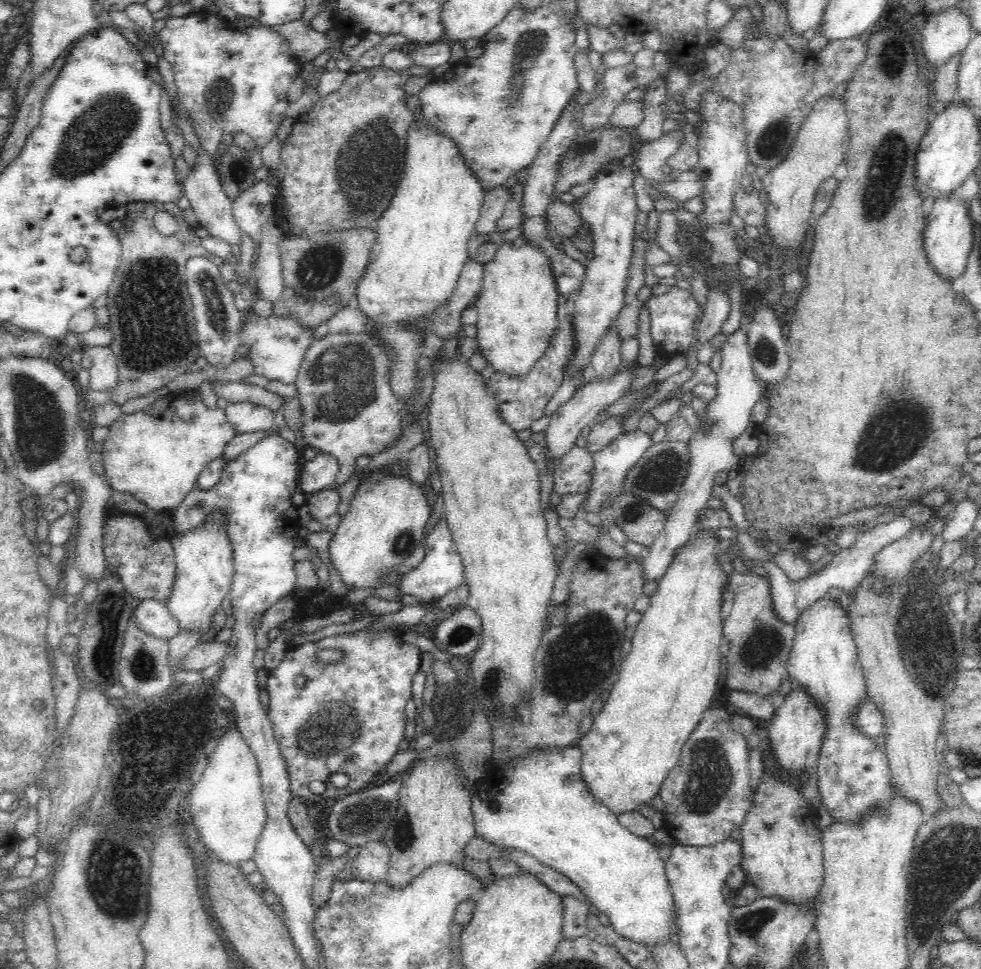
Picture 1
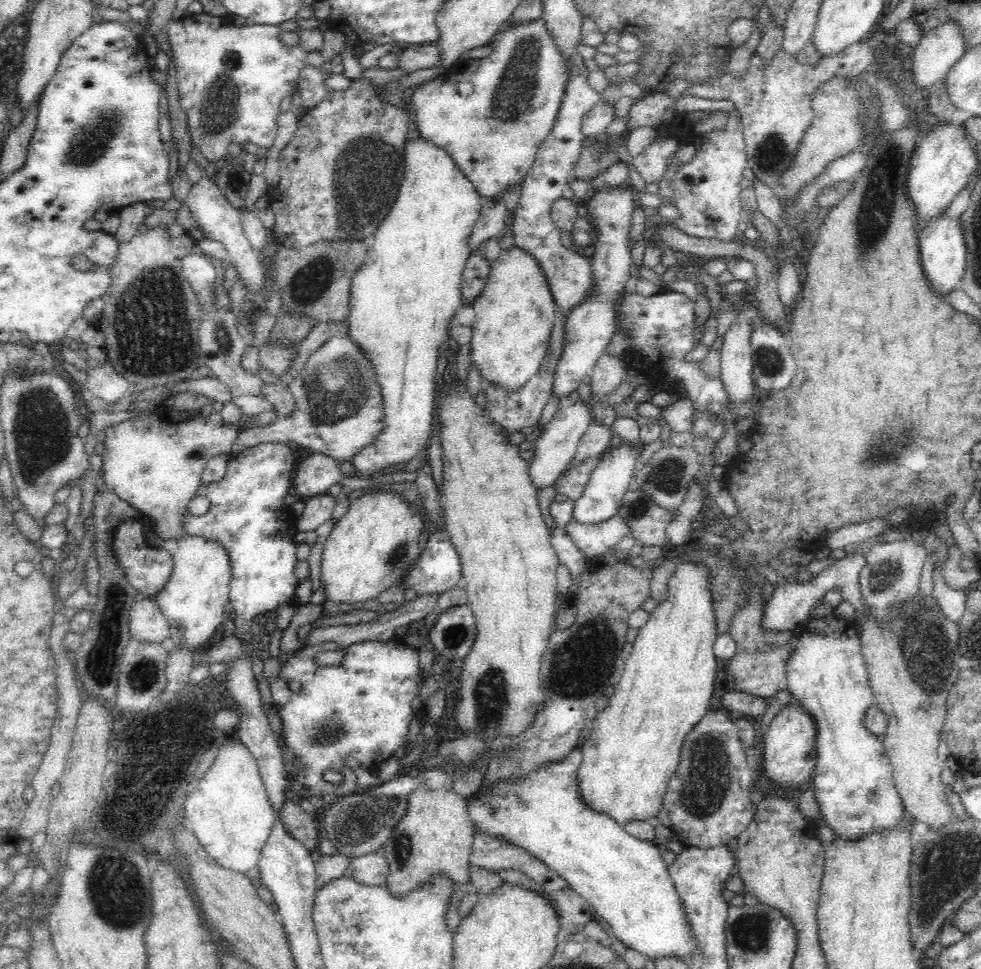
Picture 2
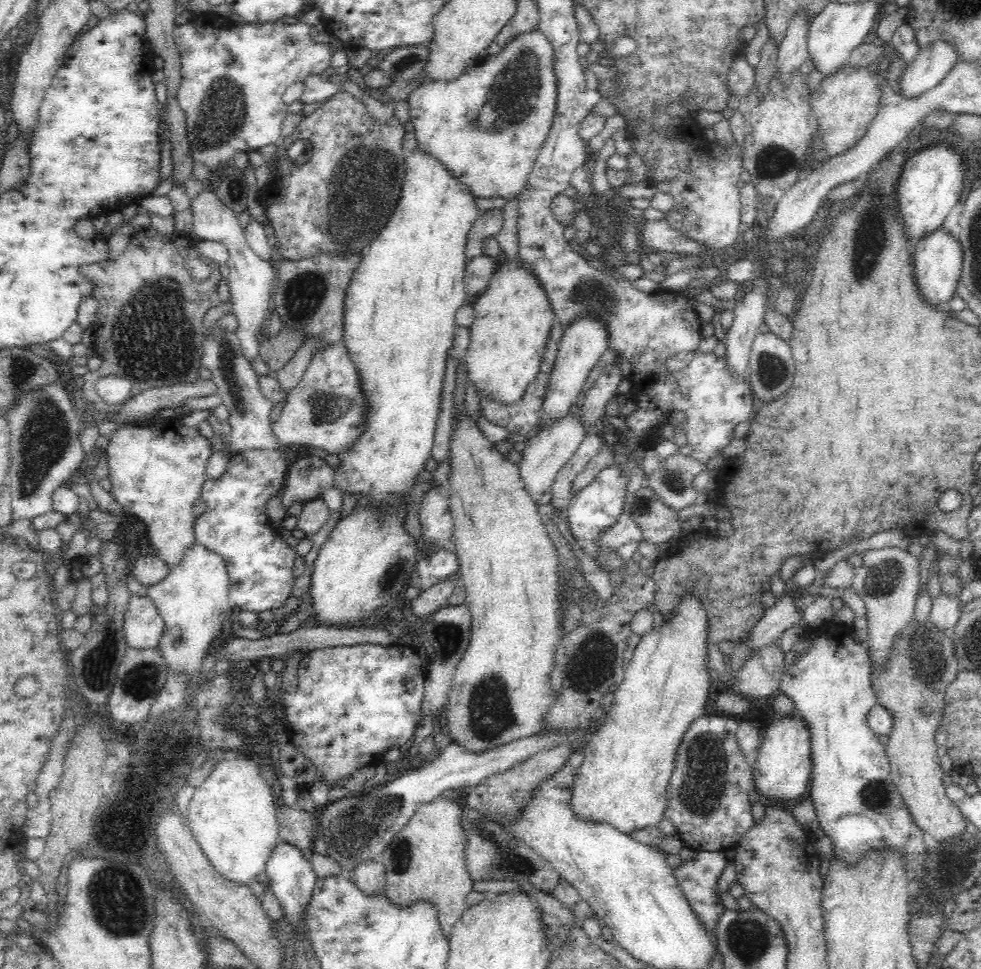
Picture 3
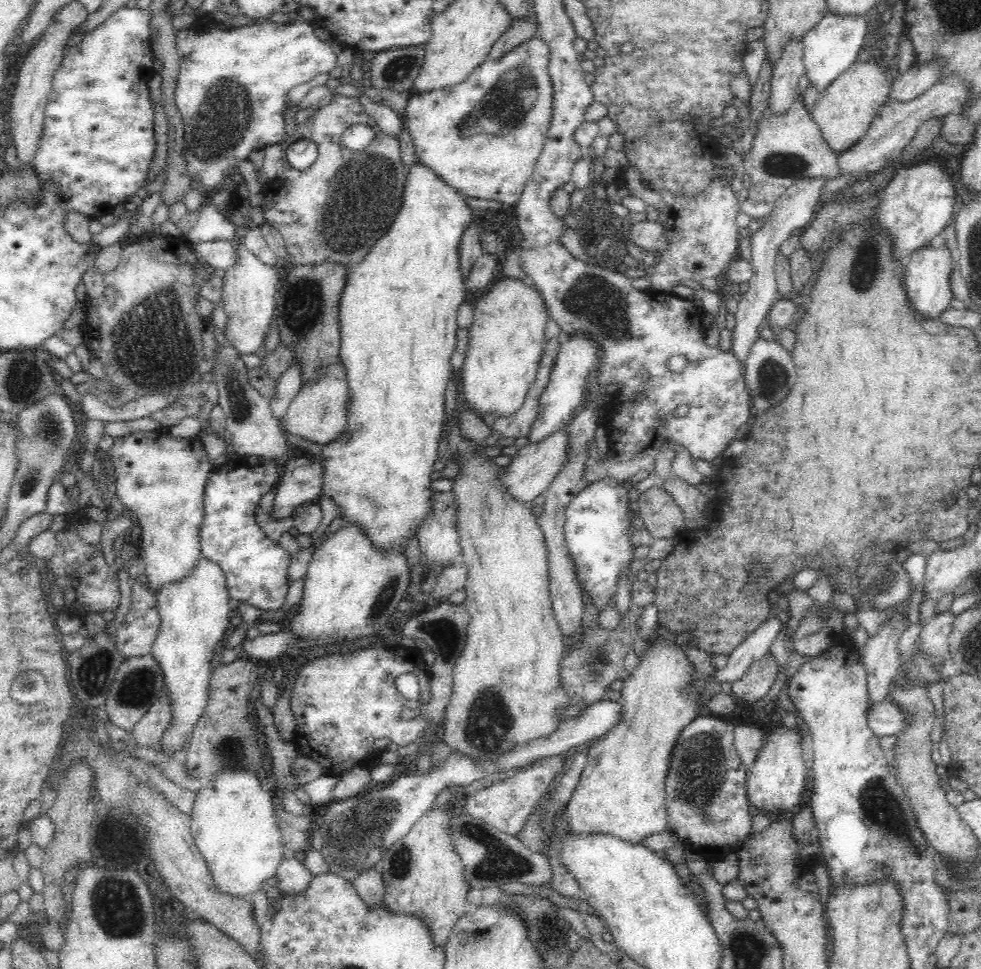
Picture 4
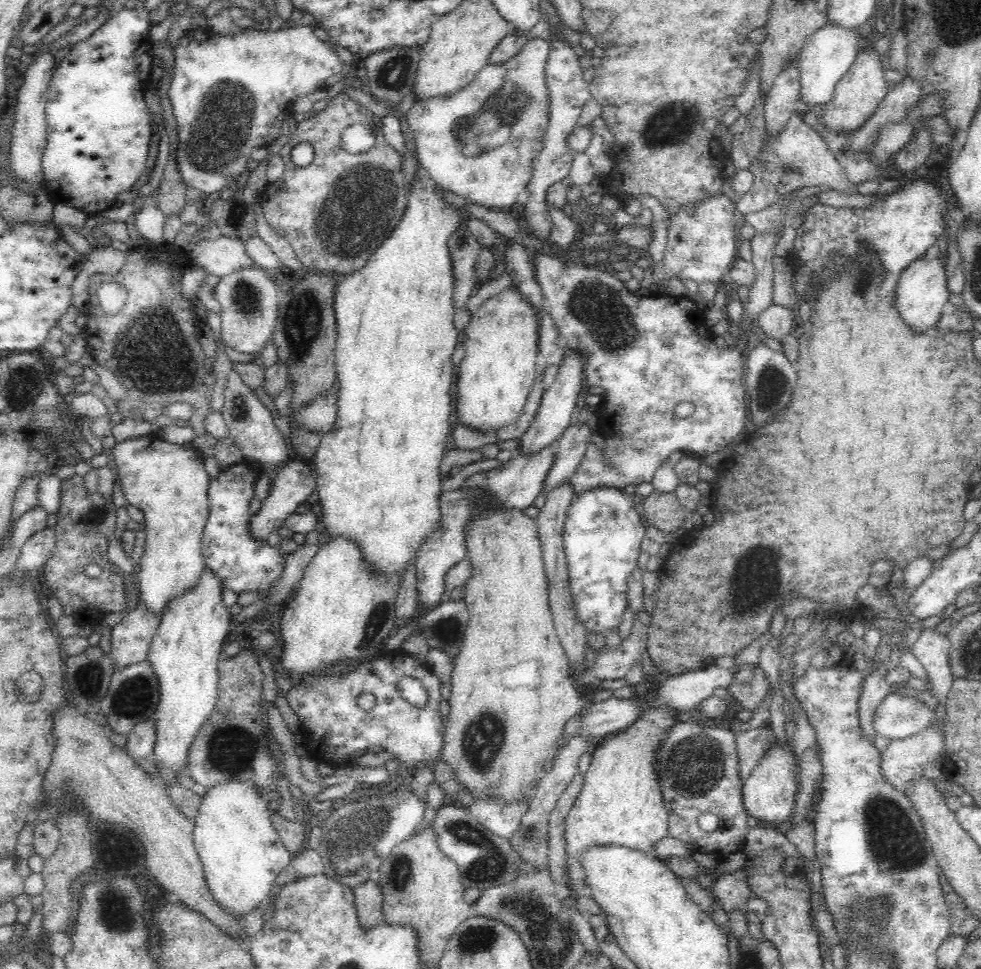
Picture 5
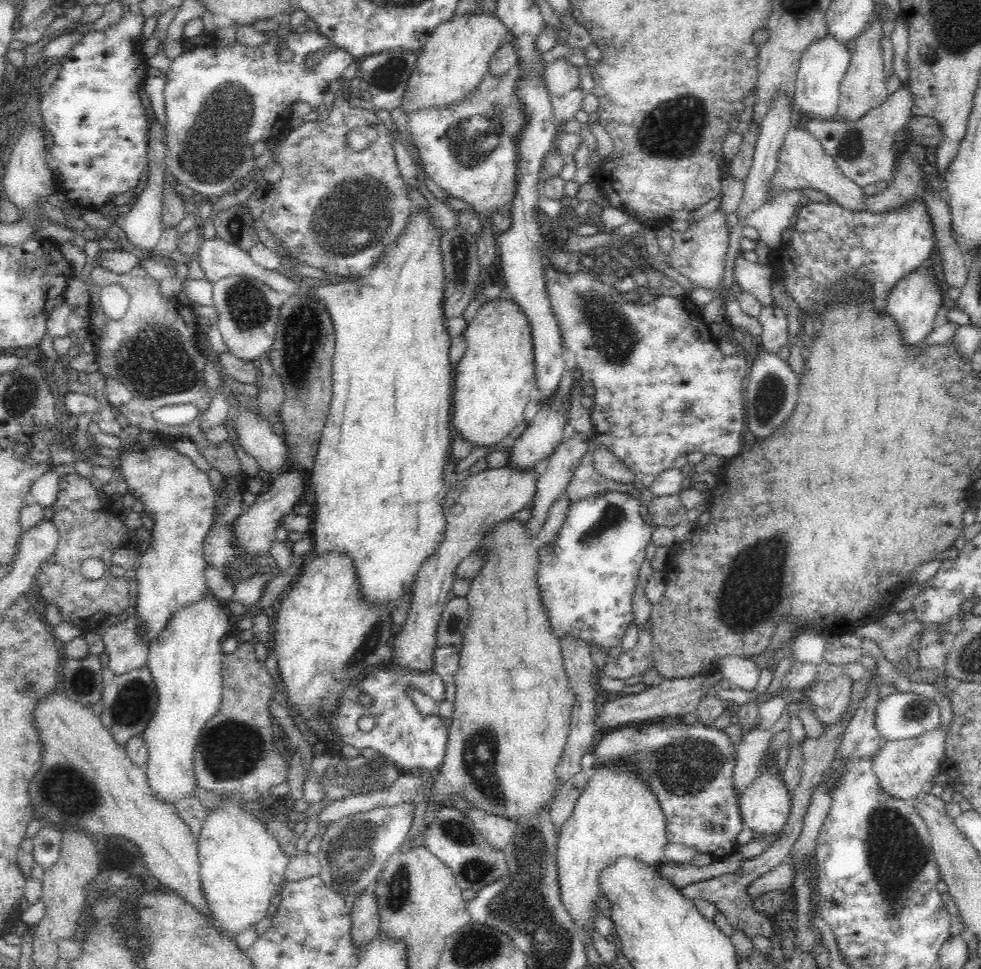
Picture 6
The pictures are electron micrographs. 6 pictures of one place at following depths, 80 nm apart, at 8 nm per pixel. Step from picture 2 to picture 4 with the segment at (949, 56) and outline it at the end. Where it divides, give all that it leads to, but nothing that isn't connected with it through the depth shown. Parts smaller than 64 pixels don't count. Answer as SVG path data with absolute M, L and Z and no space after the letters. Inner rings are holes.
M940 61L923 65L913 64L905 73L893 81L888 94L891 102L910 102L926 92L940 78Z

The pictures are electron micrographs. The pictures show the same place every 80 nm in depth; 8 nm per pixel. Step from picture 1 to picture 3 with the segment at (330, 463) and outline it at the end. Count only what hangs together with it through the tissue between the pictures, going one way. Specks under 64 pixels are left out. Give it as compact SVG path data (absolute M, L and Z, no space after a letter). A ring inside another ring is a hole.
M306 456L289 464L285 486L280 494L284 511L292 505L303 504L306 501L321 497L323 492L332 487L335 470L318 456Z

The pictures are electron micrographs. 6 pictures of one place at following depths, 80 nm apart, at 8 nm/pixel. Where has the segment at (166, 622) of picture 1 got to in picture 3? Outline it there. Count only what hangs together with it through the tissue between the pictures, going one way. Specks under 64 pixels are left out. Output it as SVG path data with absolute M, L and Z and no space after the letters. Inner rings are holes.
M131 594L122 618L126 650L151 649L157 646L164 630L164 619L154 602L146 596Z

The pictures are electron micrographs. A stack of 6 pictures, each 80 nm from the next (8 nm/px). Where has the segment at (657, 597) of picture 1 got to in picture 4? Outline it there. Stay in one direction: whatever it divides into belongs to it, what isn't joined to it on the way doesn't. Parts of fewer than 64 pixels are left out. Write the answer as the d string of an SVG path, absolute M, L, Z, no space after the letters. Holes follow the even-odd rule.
M678 635L674 640L660 637L640 657L640 664L632 675L625 679L619 700L623 708L621 721L606 736L584 748L587 753L586 766L564 812L566 830L570 831L570 835L587 837L602 833L632 844L643 844L646 837L668 830L664 780L668 774L670 752L680 732L698 716L700 706L700 697L696 693L684 693L688 684L698 676L682 650L682 646L690 644L690 635Z

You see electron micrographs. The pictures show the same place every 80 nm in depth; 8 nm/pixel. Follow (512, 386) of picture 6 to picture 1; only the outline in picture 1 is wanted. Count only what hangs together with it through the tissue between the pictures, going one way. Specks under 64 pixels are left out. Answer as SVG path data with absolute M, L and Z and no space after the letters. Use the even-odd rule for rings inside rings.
M522 237L516 238L511 243L497 243L497 246L496 256L484 265L482 286L472 304L478 313L478 320L474 324L476 350L486 358L486 364L491 365L494 373L502 373L513 379L528 374L548 348L552 333L557 326L557 308L560 298L550 261L542 250Z

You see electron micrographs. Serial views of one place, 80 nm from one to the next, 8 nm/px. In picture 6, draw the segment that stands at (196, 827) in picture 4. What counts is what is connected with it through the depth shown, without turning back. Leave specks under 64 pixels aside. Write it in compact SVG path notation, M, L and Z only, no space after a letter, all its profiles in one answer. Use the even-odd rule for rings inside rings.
M228 799L231 802L225 804L225 807L222 804L220 808L208 811L199 834L197 853L200 861L202 898L206 899L206 905L210 909L210 914L204 915L219 934L236 940L237 935L254 928L264 918L272 896L285 882L285 868L288 866L289 856L282 852L278 841L268 834L266 825L254 818L252 814L248 814L246 810L240 809L242 800Z

